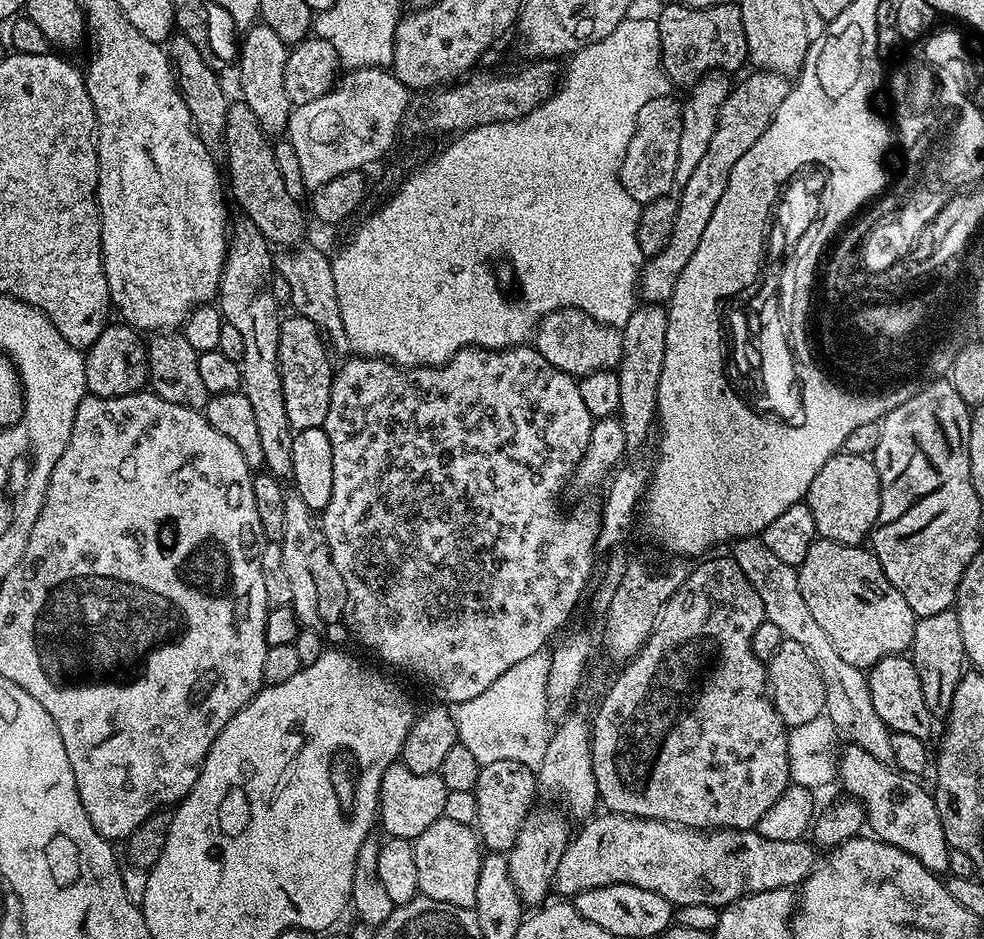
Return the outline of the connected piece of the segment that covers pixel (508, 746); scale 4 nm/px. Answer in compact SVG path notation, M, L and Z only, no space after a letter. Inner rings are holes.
M547 651L532 654L525 661L518 662L506 670L489 689L482 691L469 702L459 705L455 715L458 742L466 746L466 750L472 751L481 766L490 762L518 761L533 770L540 768L552 733L552 715L548 711L551 665L551 655Z

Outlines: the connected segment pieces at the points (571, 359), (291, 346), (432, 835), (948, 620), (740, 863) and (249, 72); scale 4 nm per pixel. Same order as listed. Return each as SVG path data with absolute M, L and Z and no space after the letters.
M562 308L544 317L534 329L534 347L558 370L579 378L603 368L615 369L622 358L623 331L600 324L593 316L577 308Z
M288 314L281 319L278 334L278 366L282 374L282 400L286 402L286 418L290 418L293 433L323 428L326 413L330 411L330 394L334 375L334 363L332 364L331 358L333 359L328 345L324 343L318 326L314 326L314 322L310 322L310 318Z
M443 815L427 830L422 830L412 849L418 869L419 895L429 896L438 902L450 902L450 906L475 909L482 845L473 825L454 822Z
M955 610L917 619L910 659L914 670L918 670L918 682L922 682L922 699L926 702L926 710L930 710L933 721L943 721L950 714L954 702L954 690L958 688L958 682L966 671L962 626L958 626L958 614Z
M602 812L581 825L582 830L569 841L566 850L562 854L562 859L558 864L558 871L555 875L554 888L558 893L562 893L566 898L575 897L580 891L594 889L598 886L626 884L638 886L639 889L650 890L662 898L666 898L673 906L682 905L708 905L711 908L721 908L732 904L736 900L748 896L751 893L762 893L768 889L794 888L803 883L805 877L812 872L818 860L815 847L806 840L780 841L770 840L762 837L755 829L737 829L737 828L718 828L718 829L694 829L682 828L680 825L671 825L662 823L654 819L638 819L635 816L618 815L616 813Z
M257 22L247 29L238 44L241 92L239 95L242 97L244 104L254 112L255 117L261 124L264 135L269 138L283 137L288 131L288 119L292 116L294 105L286 94L286 58L289 51L289 45L284 44L282 38L278 38L278 34L274 34L274 30L270 30L270 26L266 26L263 22Z

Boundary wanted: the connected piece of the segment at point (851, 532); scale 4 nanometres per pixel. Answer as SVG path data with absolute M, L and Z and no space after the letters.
M843 450L837 452L828 459L826 466L822 466L822 470L818 470L818 474L814 474L806 503L810 514L814 514L817 537L843 544L863 545L876 524L880 505L880 479L875 463L866 456Z

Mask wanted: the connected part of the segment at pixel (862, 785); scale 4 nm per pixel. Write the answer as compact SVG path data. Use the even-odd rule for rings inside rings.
M849 743L847 747L838 756L838 784L848 791L845 793L849 797L863 804L867 831L890 846L906 850L906 854L918 858L926 870L937 874L947 873L950 849L935 795L929 789L927 792L919 779L874 758L874 754L866 754L866 750L858 745Z

